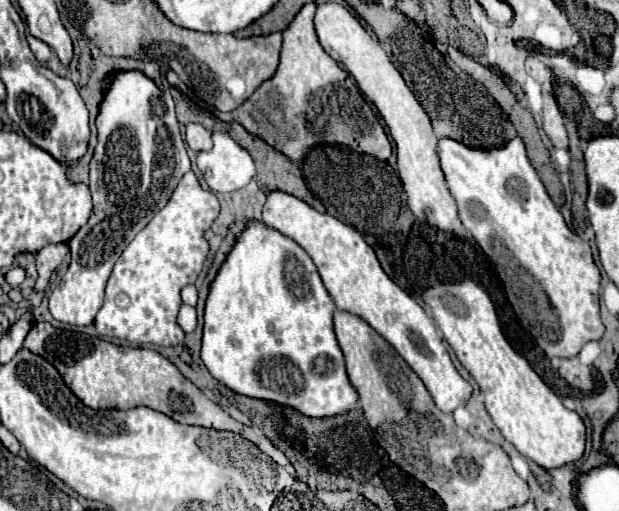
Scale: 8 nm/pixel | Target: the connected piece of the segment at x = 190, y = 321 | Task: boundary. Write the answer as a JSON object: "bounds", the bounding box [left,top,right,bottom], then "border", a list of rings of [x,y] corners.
{"bounds":[177,305,197,333],"border":[[[183,305],[179,315],[177,315],[177,323],[181,325],[181,329],[185,333],[191,333],[197,327],[197,313],[195,313],[195,309],[189,307],[189,305]]]}

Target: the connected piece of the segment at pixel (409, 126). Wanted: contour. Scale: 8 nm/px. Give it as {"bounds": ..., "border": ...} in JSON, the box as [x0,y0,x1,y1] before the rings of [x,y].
{"bounds":[315,3,463,233],"border":[[[325,3],[317,7],[315,15],[315,29],[321,47],[345,69],[349,71],[363,95],[373,101],[373,105],[379,109],[381,117],[385,119],[391,137],[397,145],[397,167],[403,181],[403,189],[407,193],[409,209],[411,213],[421,221],[435,225],[441,231],[449,233],[461,233],[463,223],[457,213],[457,203],[451,197],[439,157],[437,157],[437,137],[433,133],[433,125],[429,115],[423,111],[419,101],[415,99],[413,91],[403,81],[401,73],[395,69],[395,65],[389,61],[387,53],[381,49],[377,41],[371,39],[371,35],[363,29],[363,25],[357,21],[355,15],[351,15],[343,5],[337,3]]]}

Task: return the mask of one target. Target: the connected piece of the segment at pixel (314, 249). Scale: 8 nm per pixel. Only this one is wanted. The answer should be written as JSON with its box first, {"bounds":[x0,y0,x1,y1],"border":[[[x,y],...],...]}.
{"bounds":[263,191,473,413],"border":[[[271,191],[267,195],[263,223],[291,237],[309,253],[337,309],[361,317],[387,343],[391,343],[395,351],[407,361],[407,365],[417,373],[417,377],[425,383],[435,405],[443,413],[453,413],[457,407],[469,401],[473,387],[455,369],[433,319],[415,299],[411,299],[397,283],[387,277],[387,273],[379,265],[375,251],[351,225],[345,225],[331,215],[323,215],[309,207],[305,201],[283,191]]]}

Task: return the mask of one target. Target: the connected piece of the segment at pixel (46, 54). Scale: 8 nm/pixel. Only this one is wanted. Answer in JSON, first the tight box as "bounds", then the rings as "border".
{"bounds":[27,35,51,65],"border":[[[27,35],[27,41],[29,41],[29,47],[31,47],[33,55],[37,57],[37,61],[39,61],[41,65],[45,65],[45,63],[51,59],[51,49],[49,49],[49,45],[41,43],[39,39],[33,39],[33,35]]]}

